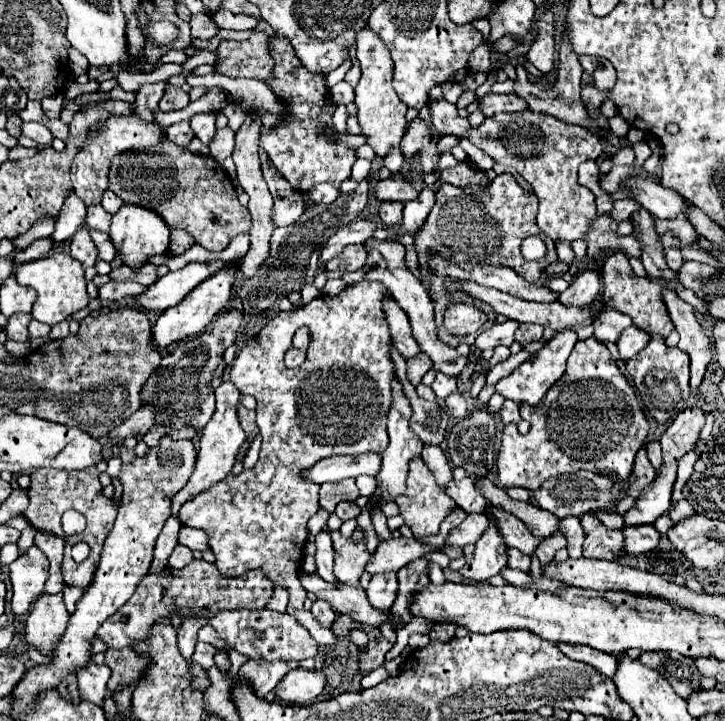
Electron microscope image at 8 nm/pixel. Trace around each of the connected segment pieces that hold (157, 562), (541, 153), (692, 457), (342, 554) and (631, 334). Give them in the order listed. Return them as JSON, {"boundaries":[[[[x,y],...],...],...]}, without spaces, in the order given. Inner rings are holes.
{"boundaries":[[[[169,517],[159,539],[157,539],[157,545],[155,545],[155,557],[153,557],[153,563],[151,563],[151,569],[149,573],[161,573],[163,569],[169,567],[169,555],[171,551],[175,549],[177,545],[177,529],[181,527],[181,521],[177,521],[177,517]]],[[[431,99],[429,101],[431,123],[433,129],[441,135],[459,135],[475,143],[487,155],[491,155],[497,163],[515,167],[517,173],[533,187],[539,199],[539,215],[537,225],[539,229],[555,239],[587,241],[587,257],[595,263],[605,261],[611,255],[611,249],[623,249],[623,253],[631,257],[641,257],[641,245],[635,237],[617,237],[617,221],[609,215],[597,215],[595,209],[595,195],[577,183],[577,167],[581,161],[589,161],[601,155],[601,137],[593,131],[587,131],[579,125],[563,123],[547,113],[535,111],[515,111],[515,113],[497,113],[483,121],[481,127],[473,129],[467,119],[457,115],[453,103],[445,99]],[[597,255],[597,257],[595,257]]],[[[695,451],[687,453],[685,457],[681,457],[681,461],[679,461],[679,471],[677,471],[677,481],[675,481],[675,489],[673,489],[673,499],[675,499],[675,501],[683,499],[681,489],[685,487],[687,479],[691,477],[691,473],[693,473],[693,465],[695,465],[697,459],[699,459],[699,455],[697,455]]],[[[329,531],[335,549],[335,577],[345,585],[359,585],[359,577],[369,561],[369,551],[365,539],[353,541],[343,537],[339,531]]],[[[635,327],[625,329],[625,331],[619,335],[619,339],[617,339],[619,357],[621,357],[623,361],[627,361],[627,359],[635,357],[641,349],[645,349],[645,345],[649,343],[649,339],[651,339],[651,337],[649,337],[647,333],[637,331]]]]}

